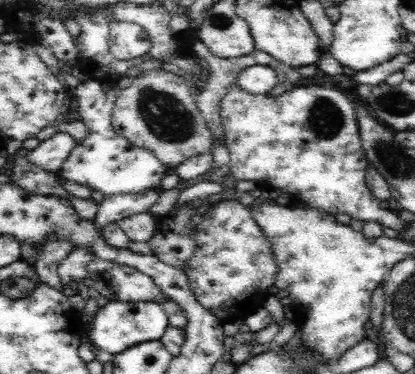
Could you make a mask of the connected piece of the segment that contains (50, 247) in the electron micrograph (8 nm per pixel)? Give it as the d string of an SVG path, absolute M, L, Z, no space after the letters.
M63 239L48 241L41 248L36 253L36 261L32 265L34 271L42 282L57 290L64 290L64 287L61 287L57 267L74 248L71 247L71 243L67 243Z

